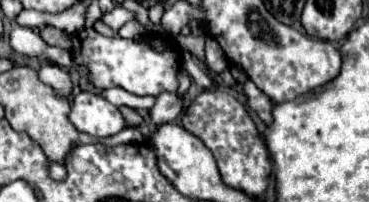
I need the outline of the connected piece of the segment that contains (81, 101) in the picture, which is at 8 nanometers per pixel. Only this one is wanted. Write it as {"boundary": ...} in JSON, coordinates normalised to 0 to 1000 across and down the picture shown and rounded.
{"boundary":[[[220,455],[203,475],[187,594],[214,653],[257,683],[306,673],[344,624],[339,584],[306,515],[247,455]]]}

